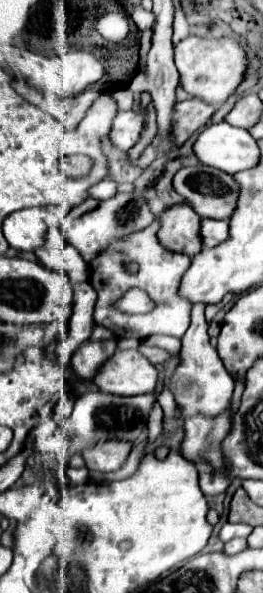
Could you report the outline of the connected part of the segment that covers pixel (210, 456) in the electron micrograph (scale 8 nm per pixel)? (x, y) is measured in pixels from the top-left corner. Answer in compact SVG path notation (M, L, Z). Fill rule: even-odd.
M227 408L223 414L215 418L203 418L203 414L189 416L185 420L185 438L181 444L181 454L195 462L197 458L207 458L215 468L221 466L219 444L223 434L231 428L231 410Z

